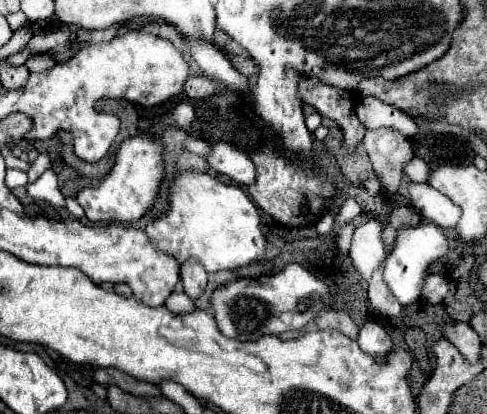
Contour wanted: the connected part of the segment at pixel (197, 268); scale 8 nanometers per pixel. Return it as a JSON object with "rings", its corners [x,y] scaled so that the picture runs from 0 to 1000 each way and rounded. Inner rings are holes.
{"rings":[[[386,630],[382,640],[374,640],[370,650],[370,674],[378,684],[378,708],[402,727],[419,698],[423,698],[423,684],[427,684],[427,664],[423,655],[415,650],[415,640],[407,640],[402,630]]]}

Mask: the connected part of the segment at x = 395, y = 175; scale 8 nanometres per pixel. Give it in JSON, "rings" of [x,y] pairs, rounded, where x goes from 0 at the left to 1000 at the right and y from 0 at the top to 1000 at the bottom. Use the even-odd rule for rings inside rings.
{"rings":[[[780,307],[752,316],[743,345],[789,457],[813,466],[830,423],[830,399],[850,379],[842,341],[809,312]]]}

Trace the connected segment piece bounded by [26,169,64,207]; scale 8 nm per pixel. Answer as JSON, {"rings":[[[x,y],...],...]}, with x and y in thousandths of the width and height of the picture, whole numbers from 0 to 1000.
{"rings":[[[94,408],[66,447],[53,447],[53,457],[70,481],[90,481],[115,500],[131,500],[131,471],[119,457],[119,437],[107,408]]]}

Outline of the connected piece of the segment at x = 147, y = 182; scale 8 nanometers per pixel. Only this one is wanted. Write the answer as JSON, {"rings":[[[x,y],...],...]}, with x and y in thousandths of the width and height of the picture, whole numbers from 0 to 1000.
{"rings":[[[275,326],[246,345],[226,418],[193,457],[168,457],[156,486],[189,539],[275,539],[292,529],[324,486],[337,432],[337,345],[324,326]]]}

